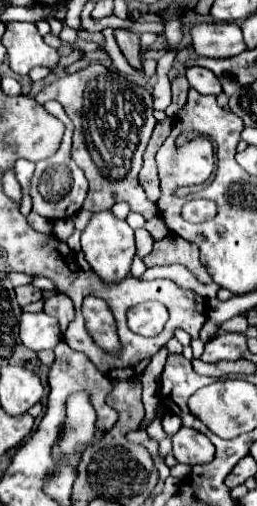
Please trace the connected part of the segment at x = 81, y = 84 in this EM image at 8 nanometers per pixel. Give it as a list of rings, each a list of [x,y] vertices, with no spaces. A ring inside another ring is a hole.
[[[95,63],[75,73],[61,75],[35,95],[35,101],[41,105],[51,99],[63,105],[67,117],[75,125],[71,155],[89,181],[89,193],[83,209],[101,211],[111,209],[119,201],[127,201],[131,211],[137,211],[151,221],[157,215],[157,207],[145,197],[145,191],[137,181],[143,151],[155,127],[151,93],[127,81],[117,71]]]

